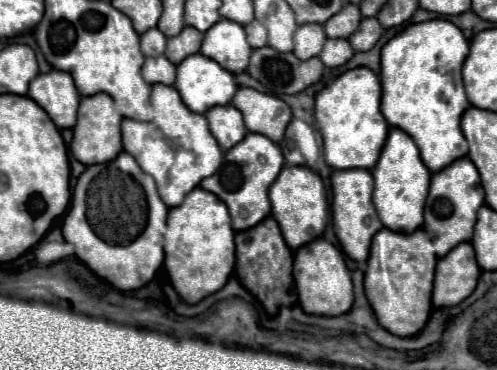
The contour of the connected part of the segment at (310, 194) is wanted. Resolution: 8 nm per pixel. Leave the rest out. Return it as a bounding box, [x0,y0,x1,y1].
[268,166,329,250]

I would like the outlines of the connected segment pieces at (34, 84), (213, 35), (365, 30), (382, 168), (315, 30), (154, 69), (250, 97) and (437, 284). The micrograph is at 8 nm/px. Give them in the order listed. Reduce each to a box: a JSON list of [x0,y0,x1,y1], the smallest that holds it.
[[28,70,80,128],[200,18,252,74],[348,16,382,52],[372,128,430,232],[294,26,326,60],[142,56,176,84],[232,88,292,142],[432,242,480,306]]

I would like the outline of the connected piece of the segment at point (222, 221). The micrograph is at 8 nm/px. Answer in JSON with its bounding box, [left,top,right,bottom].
[164,186,235,304]

